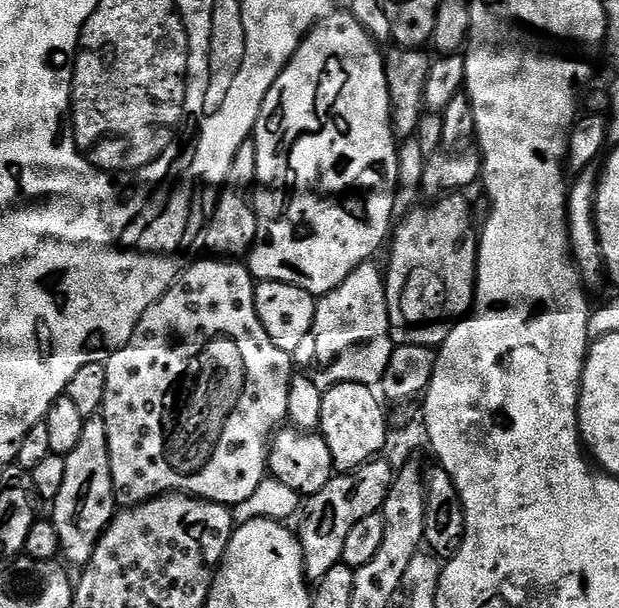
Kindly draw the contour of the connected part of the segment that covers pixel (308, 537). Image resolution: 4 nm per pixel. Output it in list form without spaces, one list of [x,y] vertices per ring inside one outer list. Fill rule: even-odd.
[[[385,458],[370,460],[354,472],[334,475],[333,479],[327,482],[327,486],[323,486],[323,490],[304,501],[299,539],[303,550],[305,575],[310,581],[321,580],[323,574],[331,570],[331,566],[341,563],[343,542],[347,542],[347,533],[350,532],[351,526],[355,526],[355,522],[363,522],[363,518],[380,513],[393,485],[394,475],[394,465],[389,465]]]

